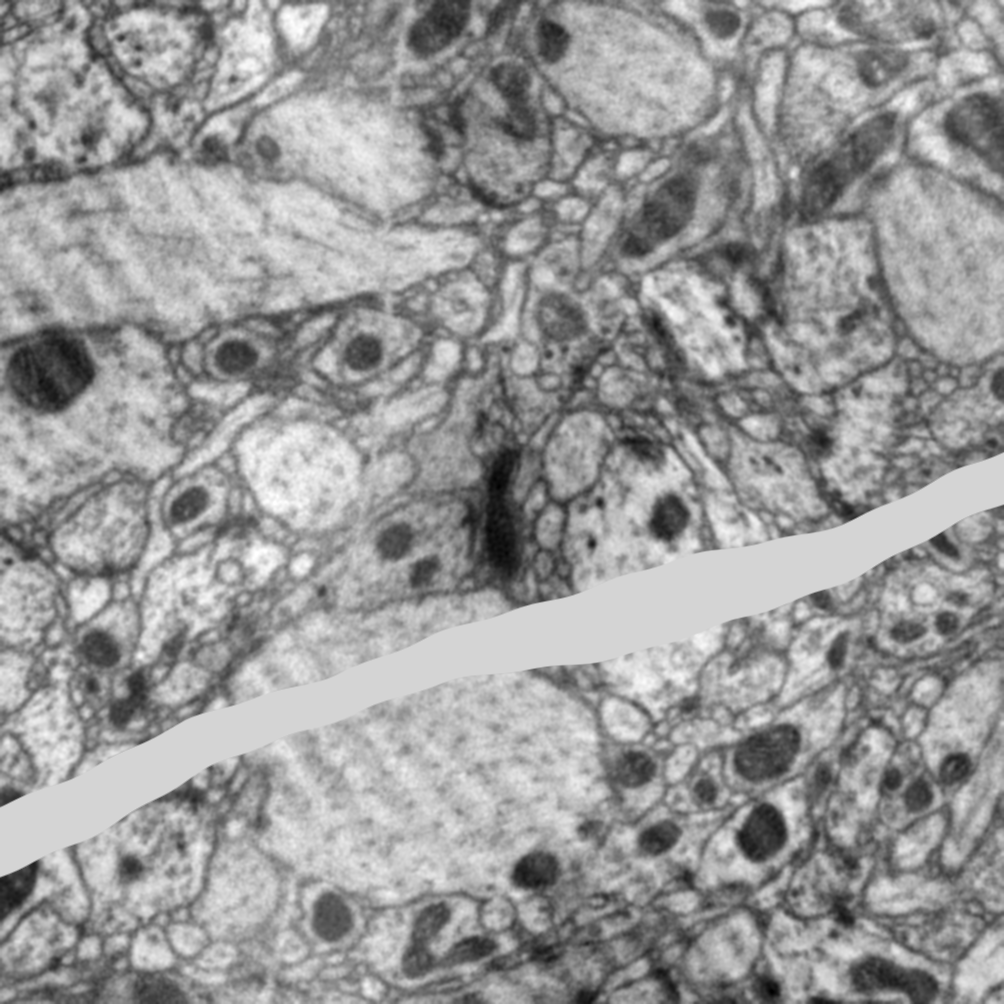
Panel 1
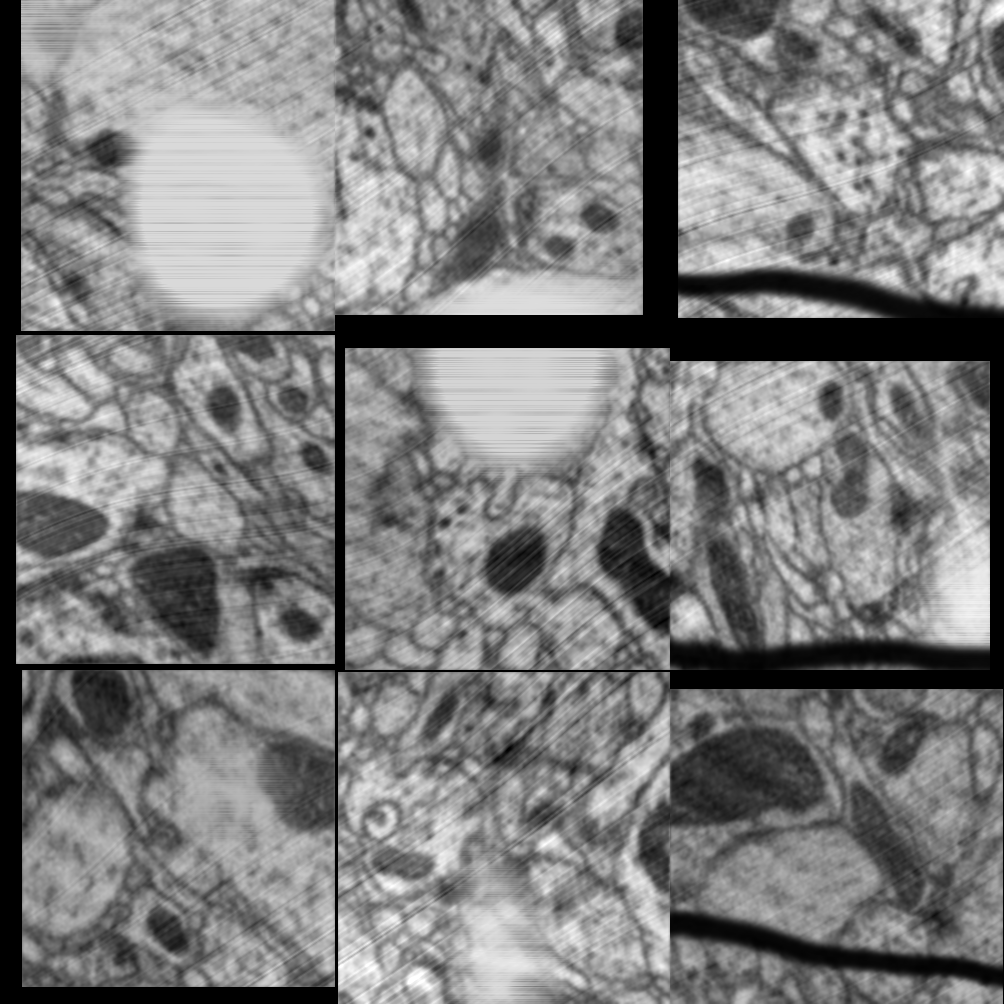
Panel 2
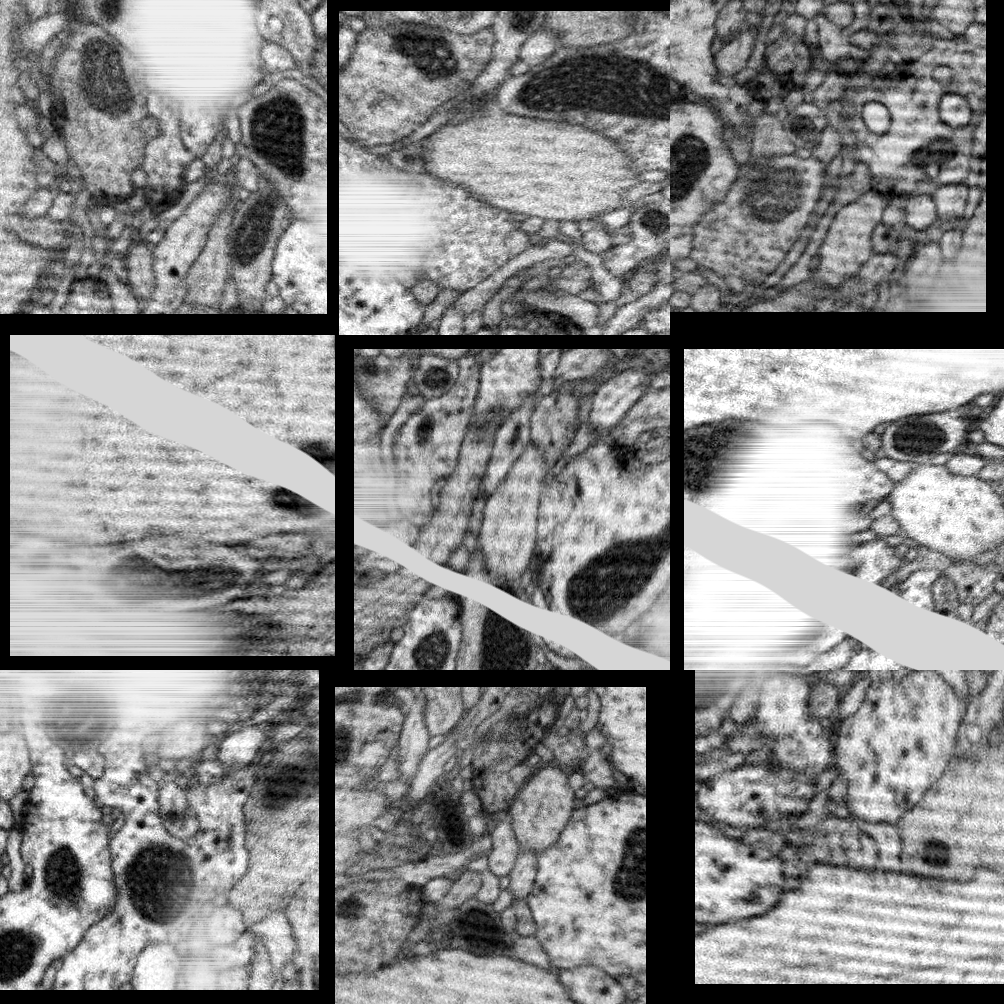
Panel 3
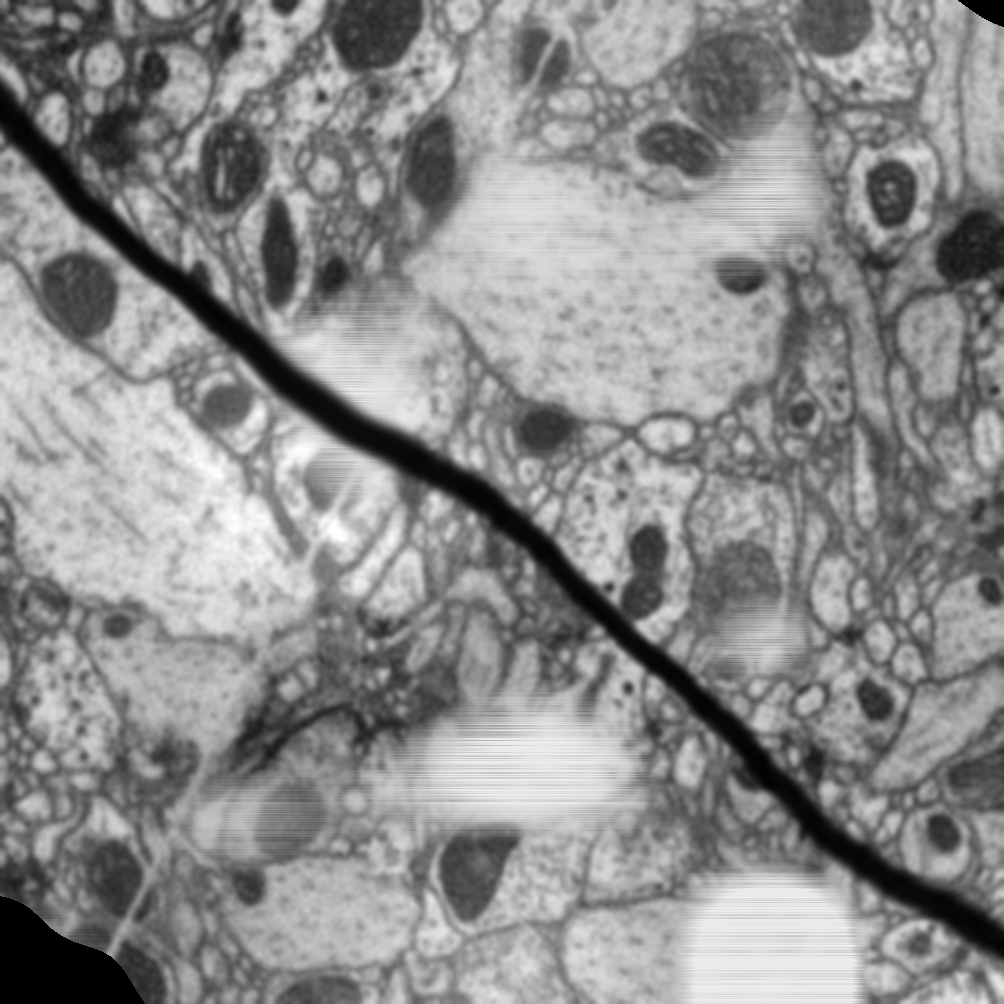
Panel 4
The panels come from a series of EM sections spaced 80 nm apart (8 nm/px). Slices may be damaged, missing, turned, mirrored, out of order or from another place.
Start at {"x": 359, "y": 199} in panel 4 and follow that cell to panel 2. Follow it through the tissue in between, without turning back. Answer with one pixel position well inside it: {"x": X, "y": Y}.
{"x": 445, "y": 448}

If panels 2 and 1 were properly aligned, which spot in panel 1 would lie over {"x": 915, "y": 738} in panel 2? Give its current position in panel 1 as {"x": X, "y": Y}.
{"x": 852, "y": 54}

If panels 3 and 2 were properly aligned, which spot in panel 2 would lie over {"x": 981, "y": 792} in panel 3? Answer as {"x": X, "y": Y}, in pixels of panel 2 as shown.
{"x": 751, "y": 166}

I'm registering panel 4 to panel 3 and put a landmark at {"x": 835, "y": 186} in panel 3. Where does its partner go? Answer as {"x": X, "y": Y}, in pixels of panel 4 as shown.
{"x": 799, "y": 620}

